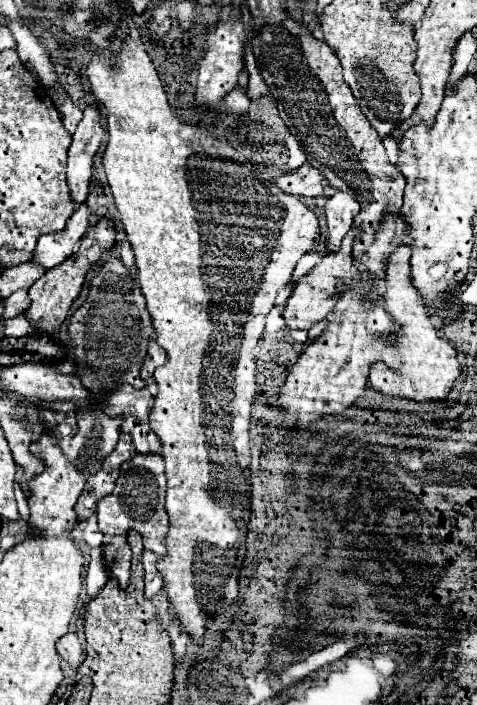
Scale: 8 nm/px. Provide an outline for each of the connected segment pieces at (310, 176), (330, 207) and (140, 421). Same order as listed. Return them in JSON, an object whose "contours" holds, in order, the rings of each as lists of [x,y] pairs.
{"contours":[[[[308,163],[296,171],[290,171],[290,173],[284,173],[280,177],[272,179],[272,183],[276,183],[288,195],[296,195],[296,197],[324,195],[324,197],[330,197],[334,193],[334,189],[330,185],[324,187],[322,181],[324,181],[324,177]]],[[[338,191],[326,201],[326,225],[328,225],[328,251],[338,251],[340,241],[352,227],[354,217],[360,211],[360,203],[352,193]]],[[[150,380],[142,389],[134,389],[131,385],[120,385],[108,395],[104,395],[104,412],[111,417],[122,415],[120,425],[122,433],[132,435],[132,443],[136,451],[160,453],[160,439],[152,433],[148,425],[148,411],[153,407],[158,388],[154,380]]]]}

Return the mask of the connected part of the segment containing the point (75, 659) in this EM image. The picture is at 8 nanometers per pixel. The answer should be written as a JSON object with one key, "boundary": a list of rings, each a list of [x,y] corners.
{"boundary":[[[68,631],[58,643],[56,643],[56,651],[60,653],[62,659],[68,661],[68,665],[72,669],[78,669],[80,665],[80,655],[82,655],[82,643],[76,635],[76,631]]]}

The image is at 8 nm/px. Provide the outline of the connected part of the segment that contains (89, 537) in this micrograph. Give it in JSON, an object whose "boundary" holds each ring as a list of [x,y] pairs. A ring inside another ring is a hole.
{"boundary":[[[94,519],[94,527],[84,527],[82,529],[82,539],[90,545],[90,547],[96,547],[102,543],[102,533],[98,531],[96,527],[96,519]]]}

